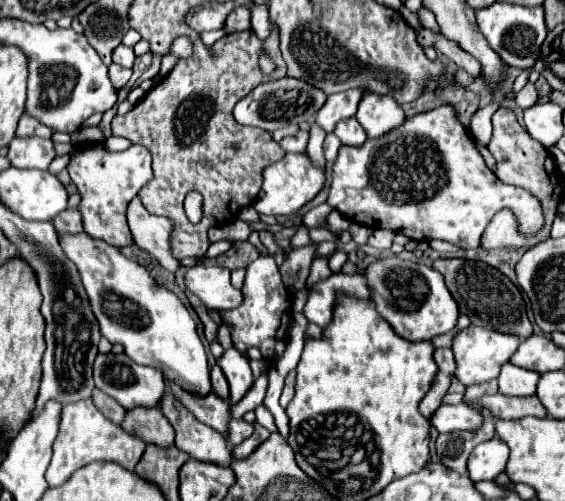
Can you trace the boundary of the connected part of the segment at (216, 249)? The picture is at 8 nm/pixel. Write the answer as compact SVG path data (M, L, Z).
M216 241L216 243L212 243L210 249L206 251L206 255L204 255L204 257L198 257L196 263L202 265L202 263L206 263L206 261L210 261L210 259L216 259L216 257L222 255L224 251L228 251L230 245L232 245L232 241Z

